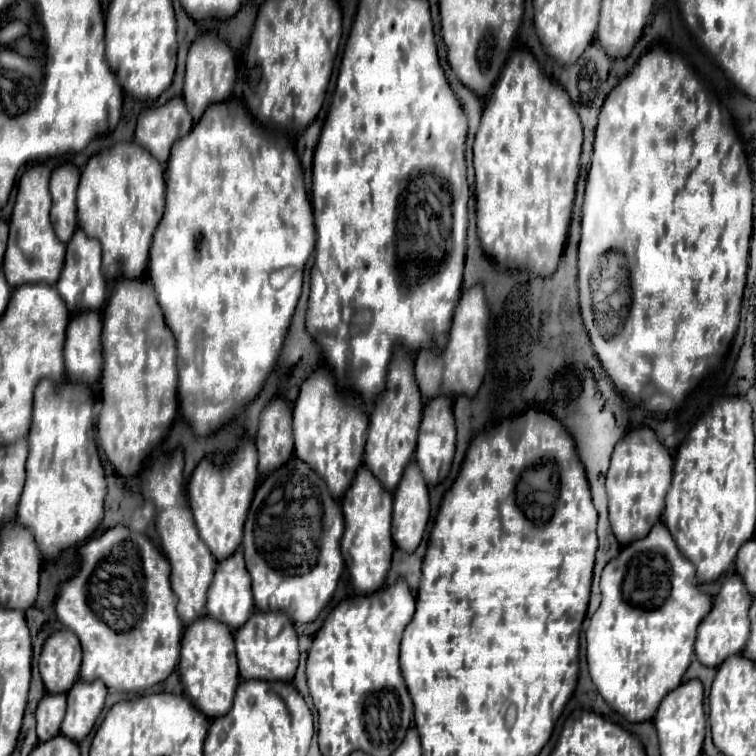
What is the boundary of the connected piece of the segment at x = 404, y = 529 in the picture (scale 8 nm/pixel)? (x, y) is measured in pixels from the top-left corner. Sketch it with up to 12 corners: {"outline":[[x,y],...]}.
{"outline":[[412,461],[394,491],[392,539],[414,551],[430,515],[428,487]]}

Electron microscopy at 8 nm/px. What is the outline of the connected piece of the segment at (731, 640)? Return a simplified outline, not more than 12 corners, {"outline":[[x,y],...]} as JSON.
{"outline":[[726,575],[694,651],[718,667],[744,651],[752,595]]}

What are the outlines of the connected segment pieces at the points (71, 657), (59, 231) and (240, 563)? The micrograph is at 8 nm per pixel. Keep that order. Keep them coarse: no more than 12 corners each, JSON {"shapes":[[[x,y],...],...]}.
{"shapes":[[[54,631],[38,669],[48,693],[66,693],[78,679],[80,641]],[[54,169],[50,219],[56,235],[70,241],[76,219],[80,169]],[[242,549],[218,563],[206,613],[236,631],[254,599]]]}

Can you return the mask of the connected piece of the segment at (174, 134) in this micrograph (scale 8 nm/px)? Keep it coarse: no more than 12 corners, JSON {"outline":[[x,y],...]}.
{"outline":[[182,95],[138,115],[136,141],[162,165],[194,125]]}

